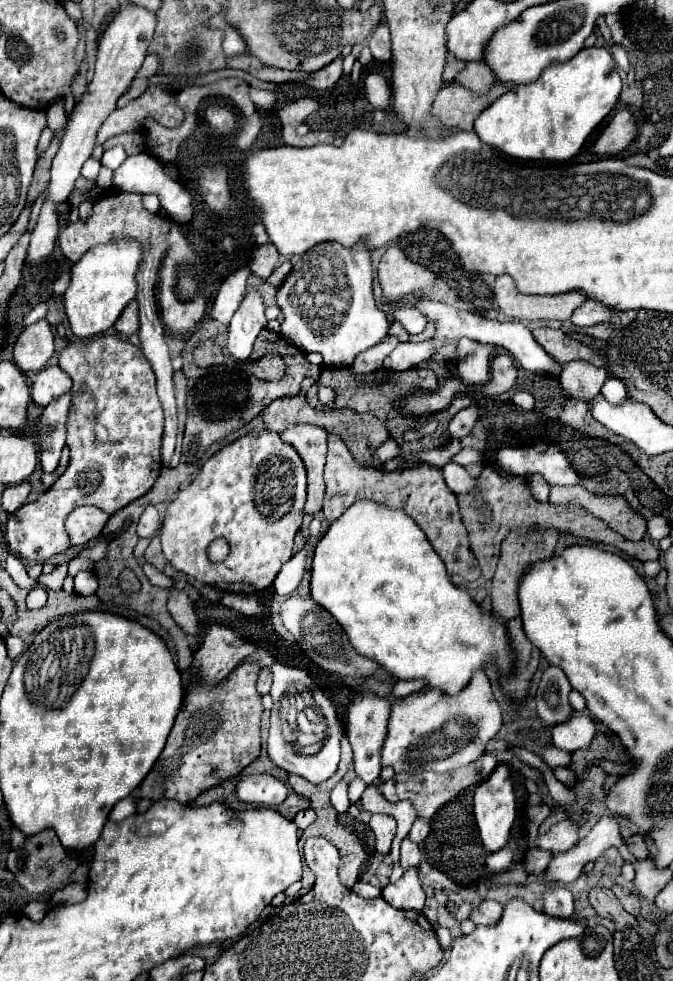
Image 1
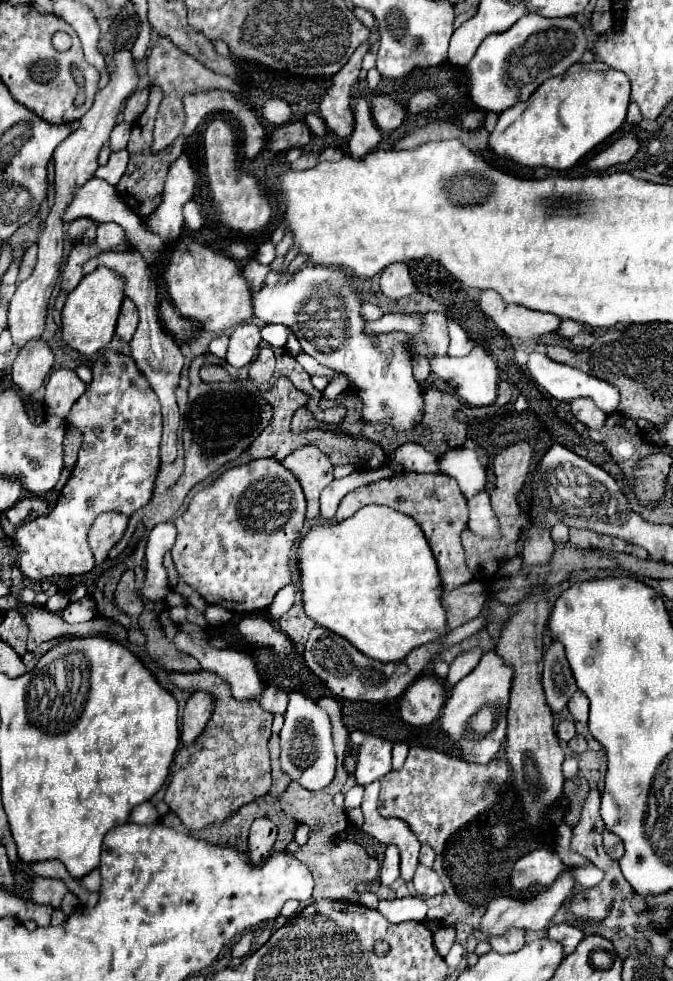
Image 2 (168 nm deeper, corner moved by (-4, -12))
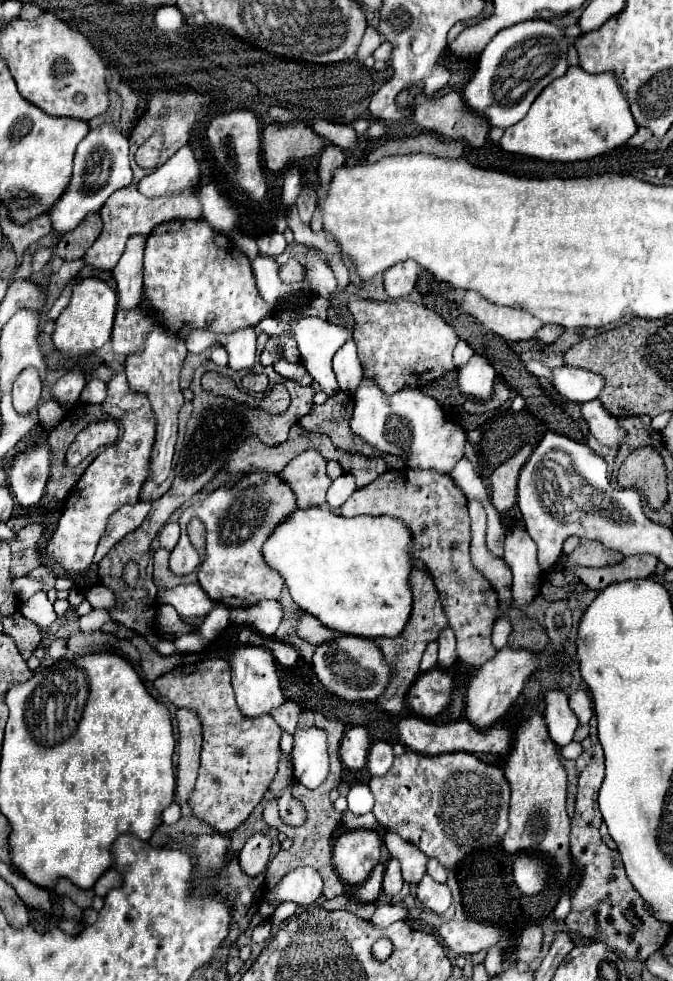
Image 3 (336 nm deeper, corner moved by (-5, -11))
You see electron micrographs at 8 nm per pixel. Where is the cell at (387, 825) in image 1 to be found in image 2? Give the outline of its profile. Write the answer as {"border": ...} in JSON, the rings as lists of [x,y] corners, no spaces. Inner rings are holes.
{"border":[[[387,846],[379,880],[383,886],[391,886],[397,878],[399,878],[399,850],[397,846]]]}

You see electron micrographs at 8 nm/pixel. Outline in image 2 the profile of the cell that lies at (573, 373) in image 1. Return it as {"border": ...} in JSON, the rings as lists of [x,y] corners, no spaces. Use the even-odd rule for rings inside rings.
{"border":[[[589,398],[573,400],[571,410],[579,422],[583,422],[587,428],[593,428],[593,430],[601,430],[607,420],[607,414],[603,410],[599,410],[593,402],[589,402]]]}

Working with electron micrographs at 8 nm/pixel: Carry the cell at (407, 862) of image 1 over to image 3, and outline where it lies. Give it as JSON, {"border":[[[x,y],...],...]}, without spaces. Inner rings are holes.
{"border":[[[424,875],[422,881],[418,883],[416,897],[424,907],[432,909],[434,913],[444,913],[452,903],[452,893],[448,885],[436,883],[430,875]]]}

